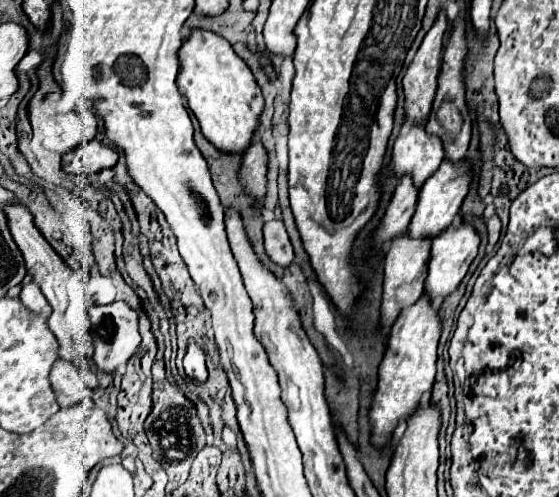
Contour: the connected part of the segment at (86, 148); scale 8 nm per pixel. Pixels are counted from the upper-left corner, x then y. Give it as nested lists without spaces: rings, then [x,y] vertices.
[[[87,140],[85,144],[81,144],[79,148],[75,148],[73,150],[73,156],[63,156],[63,172],[67,172],[67,174],[95,174],[95,172],[99,172],[99,170],[103,170],[103,168],[113,168],[115,164],[117,164],[117,152],[115,152],[115,148],[113,146],[109,146],[109,144],[101,144],[99,140]]]

